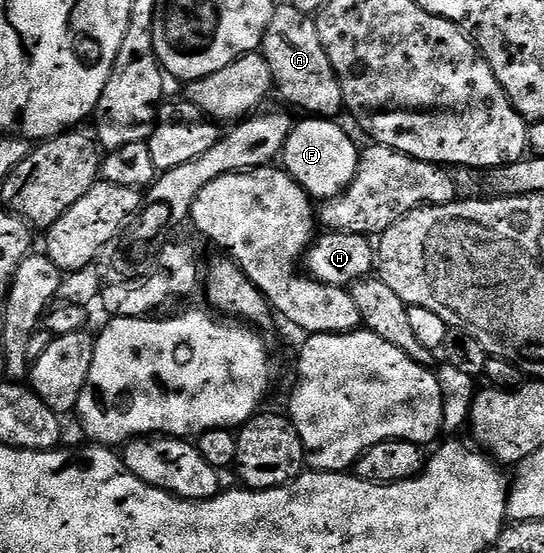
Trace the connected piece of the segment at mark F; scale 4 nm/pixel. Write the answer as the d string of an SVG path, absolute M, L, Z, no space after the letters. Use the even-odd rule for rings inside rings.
M304 118L286 138L282 153L282 167L302 186L313 201L323 202L341 196L358 175L361 149L342 125L332 118Z

